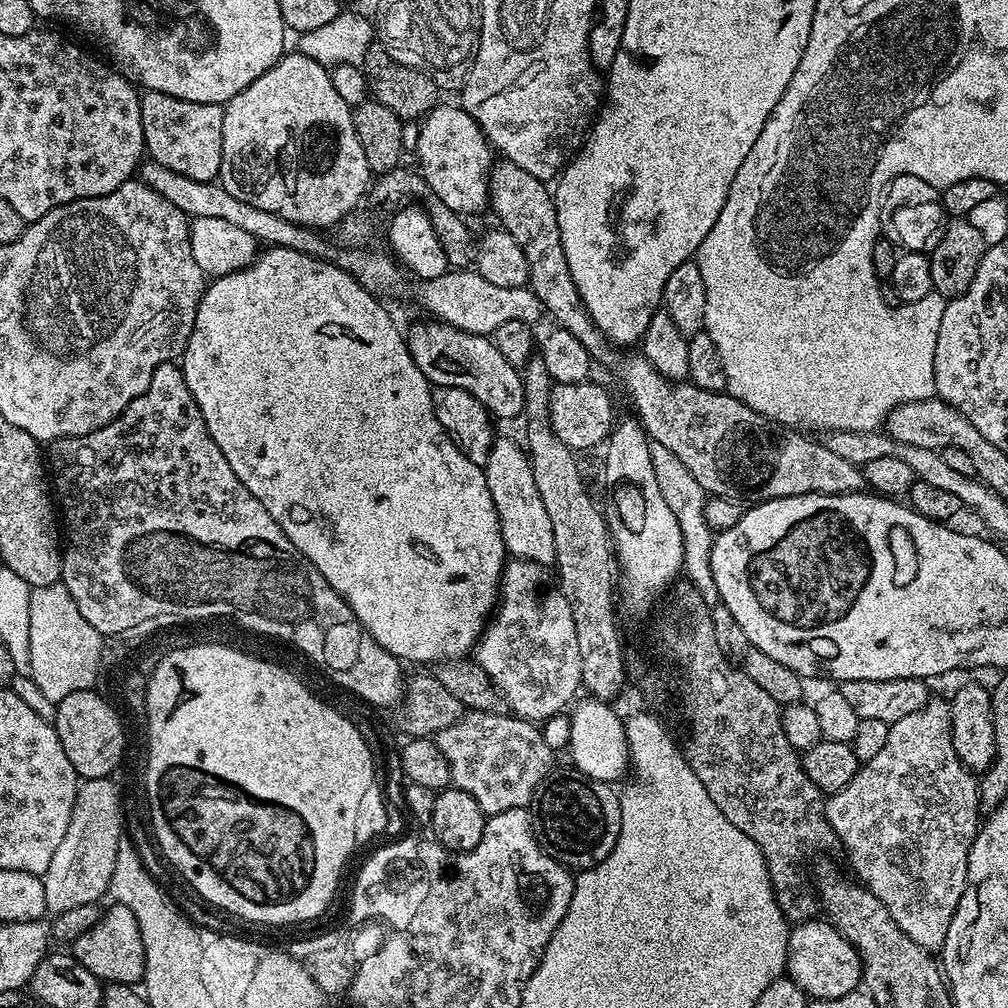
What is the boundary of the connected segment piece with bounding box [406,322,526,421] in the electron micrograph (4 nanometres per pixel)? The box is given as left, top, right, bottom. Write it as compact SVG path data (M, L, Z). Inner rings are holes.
M443 322L431 323L416 324L406 332L410 354L429 384L438 388L454 386L474 394L474 398L478 398L497 421L525 411L521 369L510 366L510 362L498 354L498 346L488 336L463 332Z

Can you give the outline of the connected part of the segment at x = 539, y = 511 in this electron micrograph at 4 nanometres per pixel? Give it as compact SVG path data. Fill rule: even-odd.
M497 439L492 445L488 461L482 466L486 474L486 486L490 486L490 498L494 498L494 510L498 510L500 529L504 539L507 555L512 558L529 560L535 564L552 566L556 563L554 554L554 526L550 526L550 517L546 514L546 506L542 506L542 494L538 494L538 482L534 482L532 463L528 461L528 453L512 440Z

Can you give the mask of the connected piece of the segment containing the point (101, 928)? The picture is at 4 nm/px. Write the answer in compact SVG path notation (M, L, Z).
M118 903L111 905L112 909L105 911L100 920L86 934L71 941L70 952L76 957L90 974L94 974L101 982L109 984L139 985L144 978L144 947L142 934L138 930L138 918L130 914L126 906Z

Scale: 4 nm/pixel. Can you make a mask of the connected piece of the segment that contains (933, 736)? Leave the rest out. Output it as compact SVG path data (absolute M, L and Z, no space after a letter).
M929 699L922 710L914 710L914 714L906 714L906 718L889 724L886 746L874 758L863 761L854 778L842 790L831 793L822 807L839 847L848 851L855 879L890 910L890 918L898 922L906 938L918 942L927 952L943 949L946 930L950 930L950 922L968 885L970 846L982 823L977 777L954 752L949 701Z

